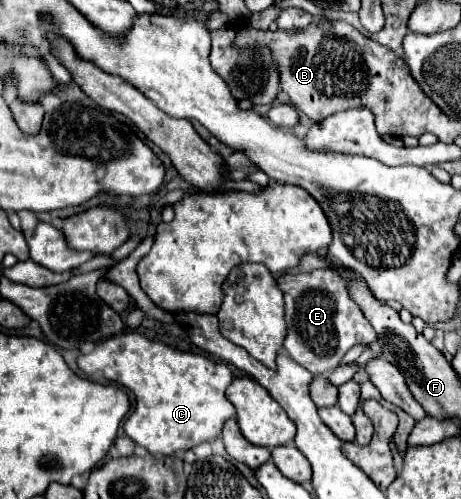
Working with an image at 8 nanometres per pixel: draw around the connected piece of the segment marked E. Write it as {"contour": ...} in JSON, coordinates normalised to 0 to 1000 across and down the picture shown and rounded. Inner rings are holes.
{"contour":[[[690,537],[651,549],[612,549],[603,573],[616,589],[616,637],[625,669],[616,677],[616,701],[651,733],[685,749],[707,749],[738,733],[746,709],[768,689],[807,689],[816,669],[785,621],[759,601],[751,565],[711,537]]]}

